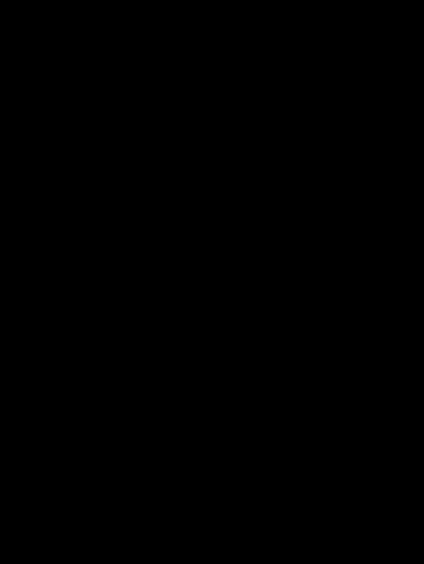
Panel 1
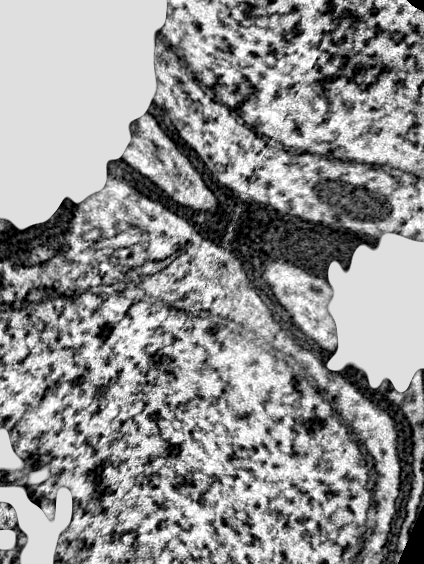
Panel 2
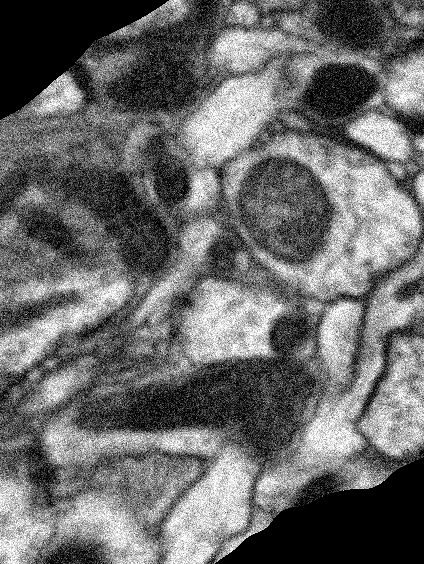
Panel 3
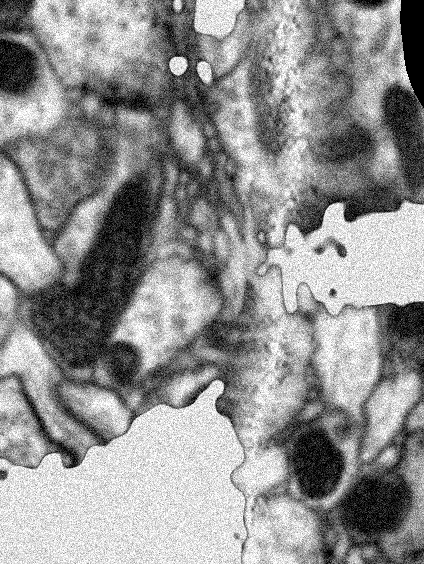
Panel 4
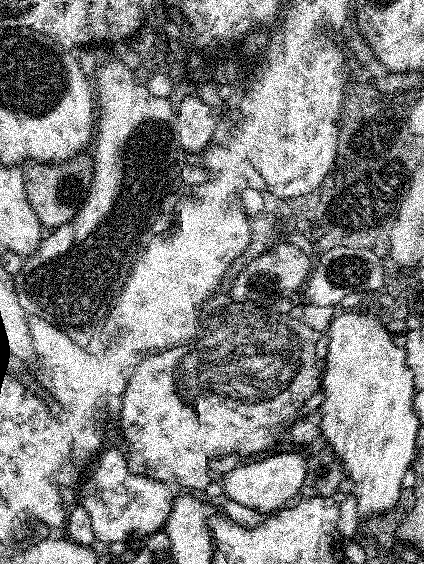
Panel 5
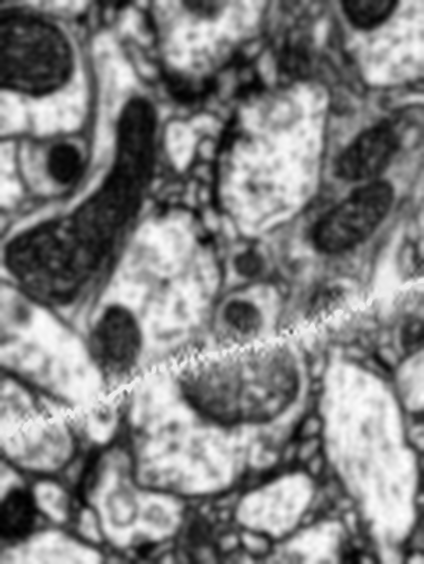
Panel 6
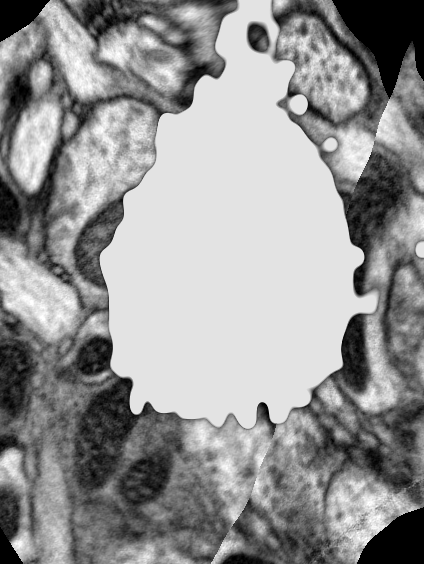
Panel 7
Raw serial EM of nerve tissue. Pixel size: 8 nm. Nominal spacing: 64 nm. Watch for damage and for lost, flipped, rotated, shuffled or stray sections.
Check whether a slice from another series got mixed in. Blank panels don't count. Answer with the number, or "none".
2

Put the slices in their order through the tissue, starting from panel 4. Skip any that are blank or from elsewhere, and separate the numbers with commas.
4, 3, 7, 5, 6

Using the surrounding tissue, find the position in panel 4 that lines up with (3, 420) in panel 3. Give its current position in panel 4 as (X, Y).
(178, 85)

